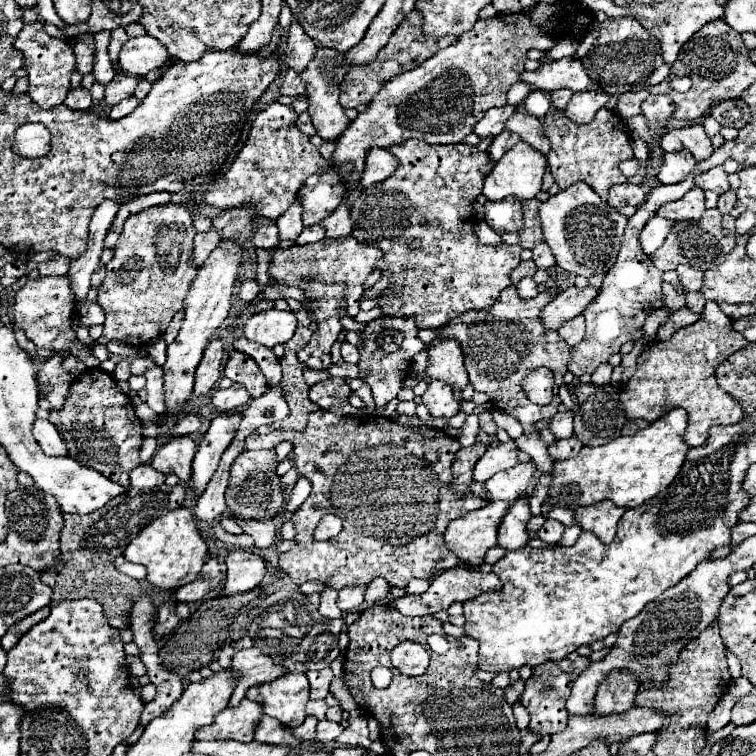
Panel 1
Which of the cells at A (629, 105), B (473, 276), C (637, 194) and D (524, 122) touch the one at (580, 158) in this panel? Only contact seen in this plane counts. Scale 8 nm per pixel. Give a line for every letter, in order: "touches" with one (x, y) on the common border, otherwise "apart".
A: touches (619, 115)
B: apart
C: touches (611, 185)
D: touches (546, 136)

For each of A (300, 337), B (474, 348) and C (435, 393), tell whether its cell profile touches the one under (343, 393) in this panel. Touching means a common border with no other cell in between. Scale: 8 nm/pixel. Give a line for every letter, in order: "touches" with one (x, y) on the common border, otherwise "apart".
A: touches (312, 400)
B: apart
C: apart

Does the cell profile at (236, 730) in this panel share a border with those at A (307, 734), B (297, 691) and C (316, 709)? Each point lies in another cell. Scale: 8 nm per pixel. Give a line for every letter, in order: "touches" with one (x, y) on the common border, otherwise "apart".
A: apart
B: touches (255, 702)
C: apart

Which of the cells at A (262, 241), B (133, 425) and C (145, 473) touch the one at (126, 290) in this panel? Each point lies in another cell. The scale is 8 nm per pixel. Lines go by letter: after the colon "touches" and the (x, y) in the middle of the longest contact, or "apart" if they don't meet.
A: apart
B: apart
C: apart

